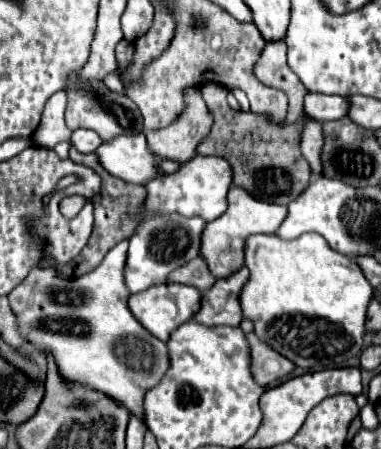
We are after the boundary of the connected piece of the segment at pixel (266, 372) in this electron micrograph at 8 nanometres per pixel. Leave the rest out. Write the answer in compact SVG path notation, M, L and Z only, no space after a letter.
M253 333L245 335L249 341L249 355L251 355L251 375L257 385L269 385L283 375L287 375L295 365L285 359L283 355L277 355L267 347L265 343L259 343L259 339Z

